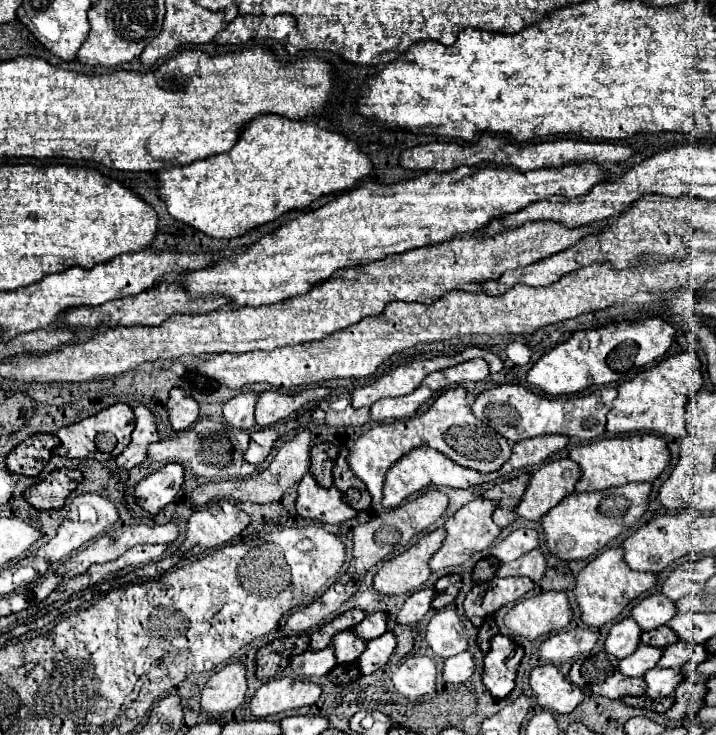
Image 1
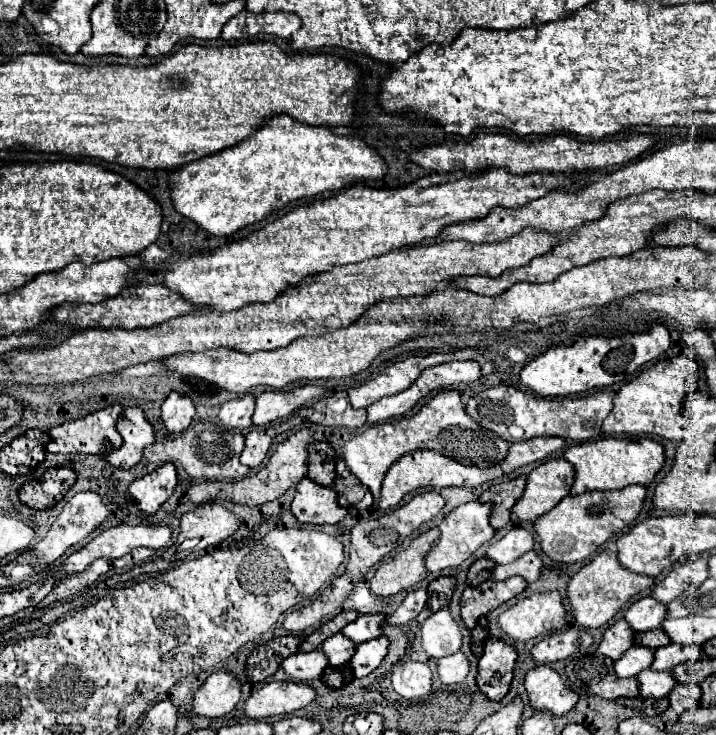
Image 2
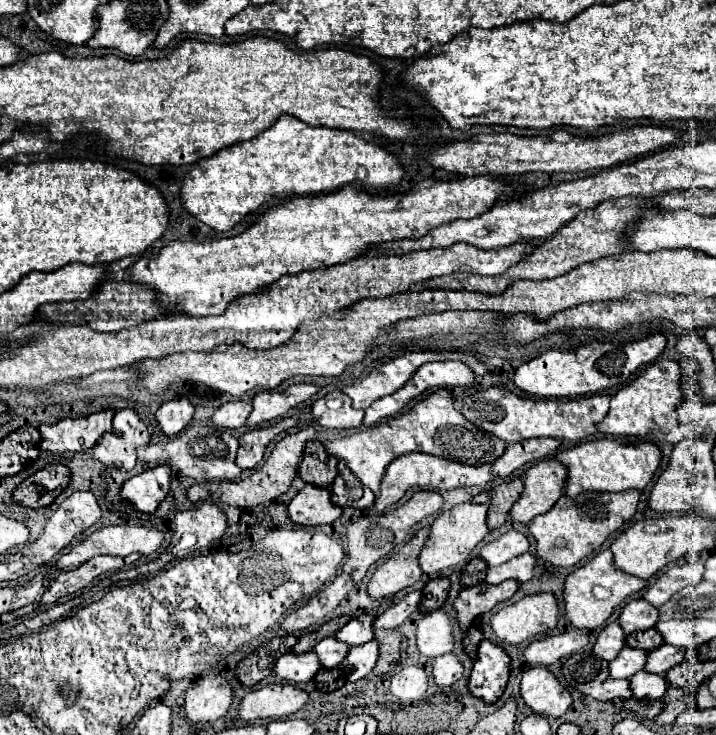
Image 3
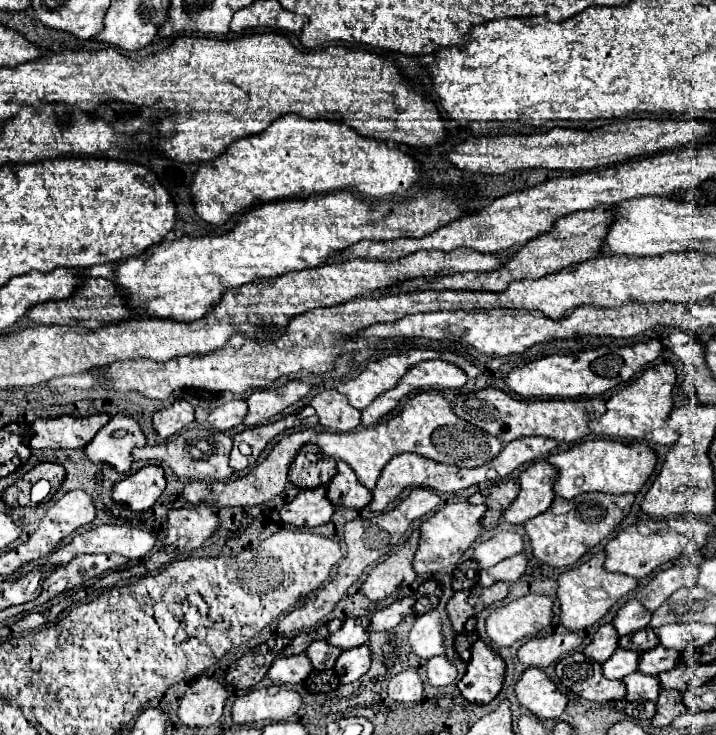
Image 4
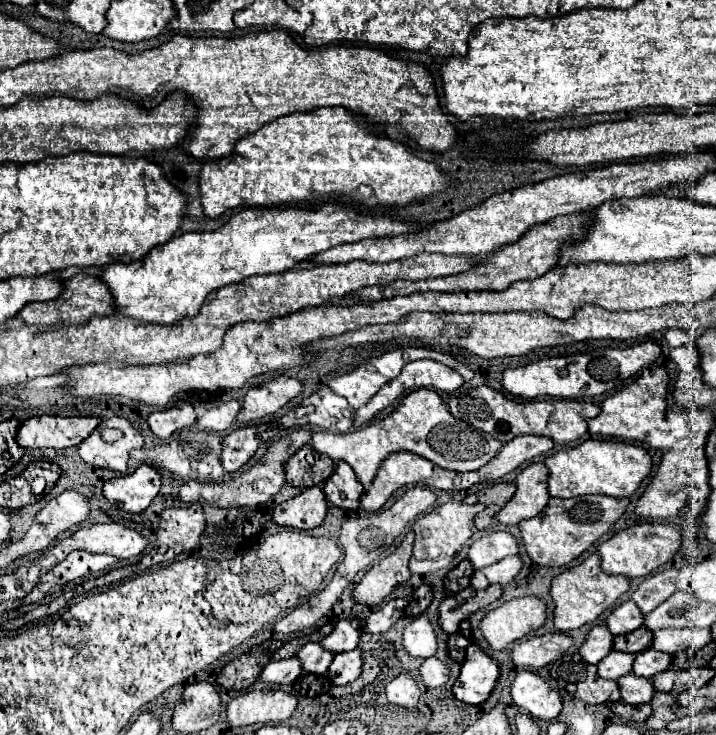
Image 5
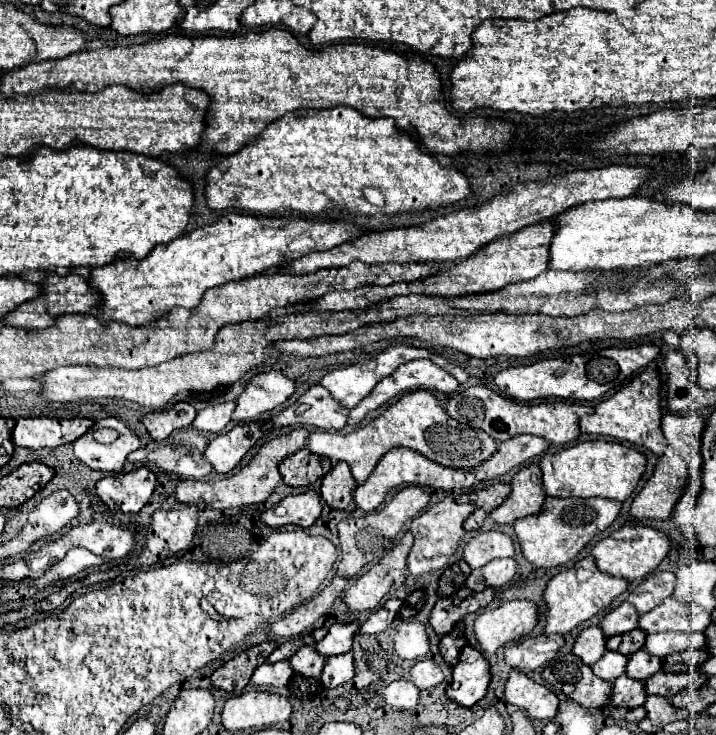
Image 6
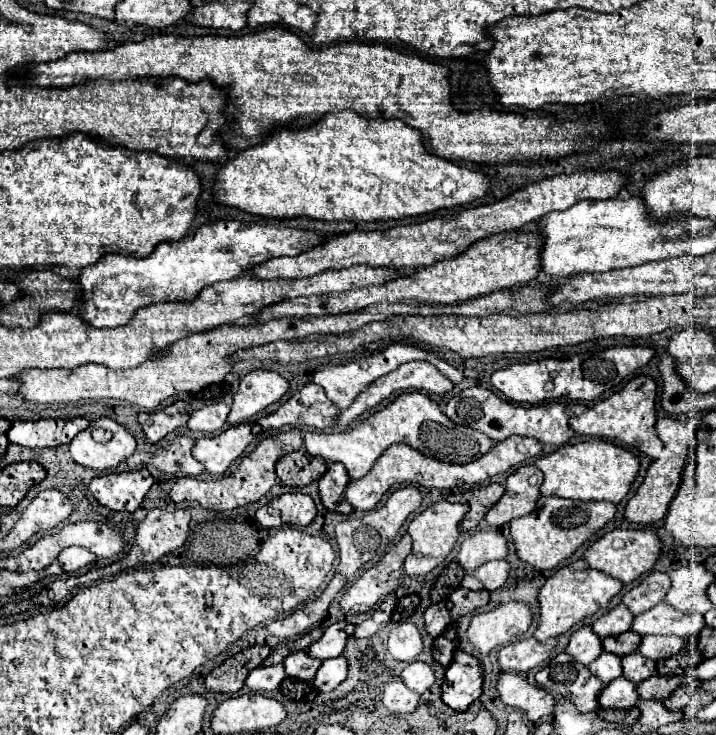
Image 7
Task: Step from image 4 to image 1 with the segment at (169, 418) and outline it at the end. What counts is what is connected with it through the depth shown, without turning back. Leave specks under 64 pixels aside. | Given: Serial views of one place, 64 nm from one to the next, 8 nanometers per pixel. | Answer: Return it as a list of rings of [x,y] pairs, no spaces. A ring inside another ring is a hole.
[[[174,388],[168,400],[168,414],[174,430],[186,430],[198,418],[198,402],[182,388]]]

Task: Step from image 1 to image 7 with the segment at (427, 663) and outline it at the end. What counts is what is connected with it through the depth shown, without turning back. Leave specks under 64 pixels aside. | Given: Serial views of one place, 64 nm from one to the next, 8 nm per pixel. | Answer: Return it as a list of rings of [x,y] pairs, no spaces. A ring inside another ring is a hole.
[[[400,680],[386,684],[384,694],[382,694],[384,706],[386,706],[390,712],[394,712],[394,714],[414,712],[416,706],[418,706],[418,700],[420,700],[420,694],[408,690],[406,684],[400,682]]]

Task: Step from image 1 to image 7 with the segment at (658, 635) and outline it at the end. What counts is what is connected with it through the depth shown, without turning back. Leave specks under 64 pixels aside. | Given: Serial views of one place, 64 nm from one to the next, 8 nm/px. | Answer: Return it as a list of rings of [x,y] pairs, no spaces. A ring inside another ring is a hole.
[[[624,632],[620,636],[608,636],[602,640],[602,646],[606,652],[614,652],[618,656],[626,656],[636,652],[636,648],[640,646],[640,636],[636,632]]]

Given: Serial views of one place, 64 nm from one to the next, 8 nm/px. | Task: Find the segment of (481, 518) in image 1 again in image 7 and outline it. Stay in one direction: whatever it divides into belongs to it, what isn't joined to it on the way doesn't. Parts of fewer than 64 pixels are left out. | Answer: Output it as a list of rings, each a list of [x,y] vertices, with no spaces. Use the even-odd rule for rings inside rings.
[[[440,500],[410,522],[408,534],[412,536],[414,544],[412,544],[412,552],[408,554],[408,558],[404,562],[406,574],[424,576],[446,560],[446,556],[452,552],[452,548],[460,536],[460,522],[466,512],[468,512],[468,504],[450,504],[446,500]]]

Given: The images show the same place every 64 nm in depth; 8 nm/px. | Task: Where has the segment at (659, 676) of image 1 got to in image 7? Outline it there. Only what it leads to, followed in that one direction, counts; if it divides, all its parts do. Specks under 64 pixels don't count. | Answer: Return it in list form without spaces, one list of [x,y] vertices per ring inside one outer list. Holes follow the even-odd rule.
[[[616,678],[612,680],[600,694],[600,704],[602,708],[632,708],[640,702],[636,684],[632,684],[626,678]]]

